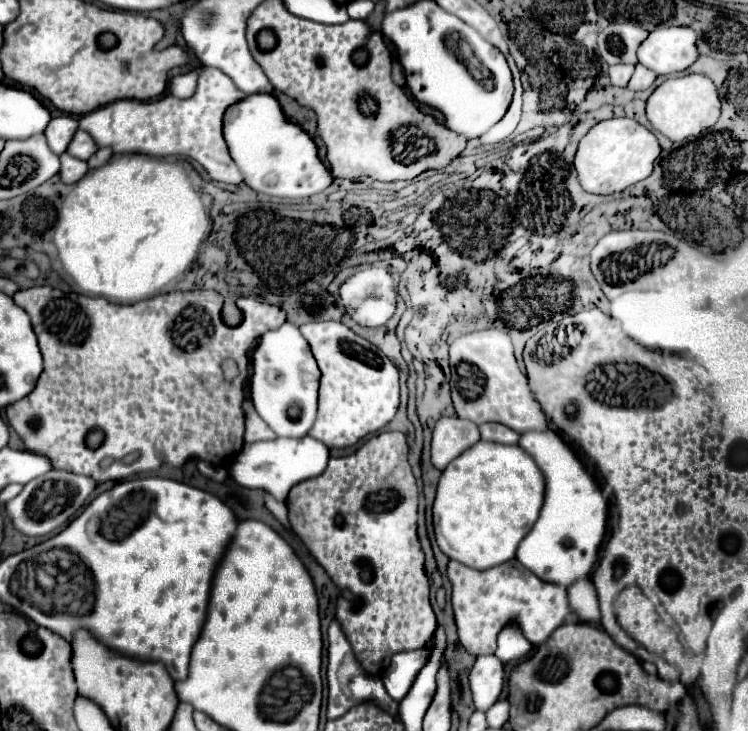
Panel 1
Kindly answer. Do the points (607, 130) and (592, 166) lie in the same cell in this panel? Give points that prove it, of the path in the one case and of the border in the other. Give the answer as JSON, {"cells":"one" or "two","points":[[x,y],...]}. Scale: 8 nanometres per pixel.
{"cells":"one","points":[[605,148]]}

